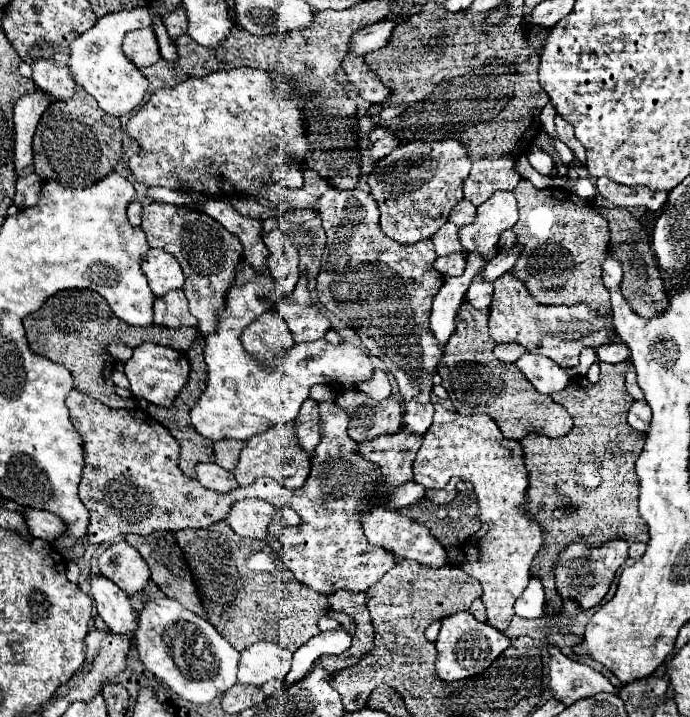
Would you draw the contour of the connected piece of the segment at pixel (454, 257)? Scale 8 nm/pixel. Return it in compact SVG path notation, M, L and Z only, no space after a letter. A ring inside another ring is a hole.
M453 252L447 256L439 256L433 262L433 268L443 276L461 276L465 268L465 256L461 252Z

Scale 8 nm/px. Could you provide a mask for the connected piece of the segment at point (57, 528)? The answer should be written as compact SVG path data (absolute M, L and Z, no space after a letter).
M25 508L23 518L25 518L25 526L27 526L29 534L35 538L45 538L47 542L55 540L65 530L63 520L57 514L47 512L47 510Z

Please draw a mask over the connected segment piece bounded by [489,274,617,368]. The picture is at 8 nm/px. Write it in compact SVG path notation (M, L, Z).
M503 274L493 282L495 294L489 308L489 336L497 344L521 344L527 352L541 354L551 358L563 368L573 368L579 364L581 348L597 350L599 344L617 342L613 330L609 326L597 326L597 314L587 310L587 306L545 306L535 302L527 288L513 278L511 274Z

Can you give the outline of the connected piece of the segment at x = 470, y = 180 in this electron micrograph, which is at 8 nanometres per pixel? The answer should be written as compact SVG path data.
M481 158L473 162L469 176L463 182L463 194L475 206L481 206L495 190L513 190L521 176L515 172L511 158Z

